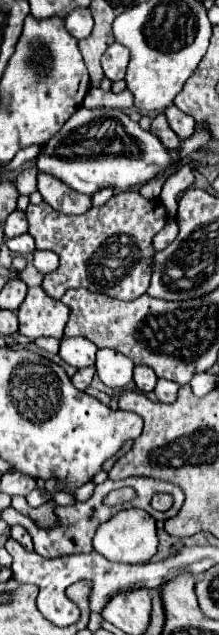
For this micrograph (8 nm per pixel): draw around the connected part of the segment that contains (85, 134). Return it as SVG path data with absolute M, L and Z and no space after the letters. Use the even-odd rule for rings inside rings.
M80 107L64 127L40 149L36 157L36 169L40 173L54 175L78 193L92 195L100 189L132 189L146 185L148 179L158 177L170 167L170 151L158 137L144 131L120 109L86 109Z

